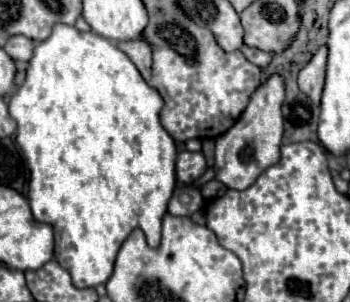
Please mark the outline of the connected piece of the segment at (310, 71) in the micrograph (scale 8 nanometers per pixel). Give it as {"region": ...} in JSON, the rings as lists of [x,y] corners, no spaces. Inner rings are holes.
{"region":[[[322,46],[298,74],[300,90],[314,104],[320,104],[320,96],[322,96],[322,88],[324,88],[324,74],[326,74],[326,56],[328,56],[328,50],[326,50],[326,46]]]}

